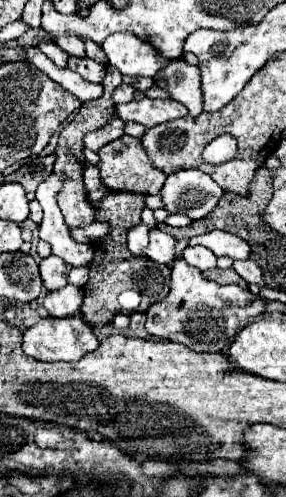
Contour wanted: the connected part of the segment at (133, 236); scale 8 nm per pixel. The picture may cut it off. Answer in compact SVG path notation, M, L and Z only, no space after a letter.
M139 223L135 227L129 229L127 233L127 247L133 255L141 255L145 251L145 247L149 245L149 227L145 223Z

